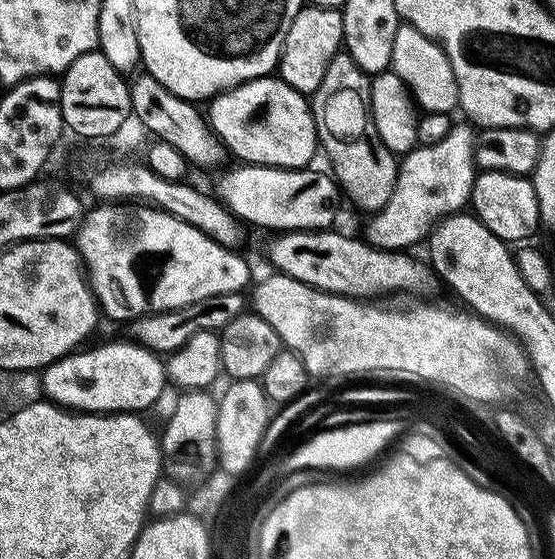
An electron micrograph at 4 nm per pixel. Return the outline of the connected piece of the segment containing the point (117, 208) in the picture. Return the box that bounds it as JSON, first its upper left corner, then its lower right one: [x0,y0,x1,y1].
[74,203,253,323]

